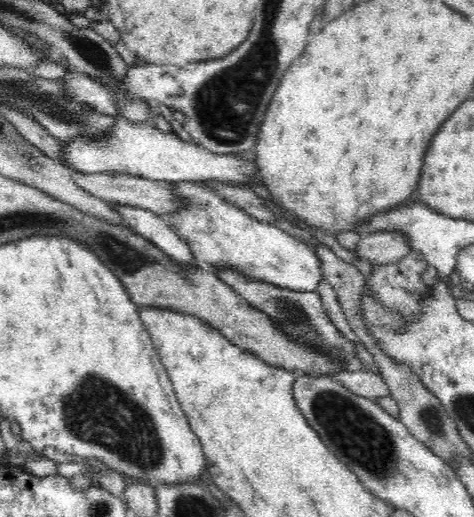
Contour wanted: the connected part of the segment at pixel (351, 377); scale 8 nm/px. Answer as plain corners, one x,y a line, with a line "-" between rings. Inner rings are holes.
345,371
337,372
336,374
321,375
329,377
337,383
341,383
351,393
375,399
385,396
391,396
387,384
384,379
377,373
369,373
367,371

